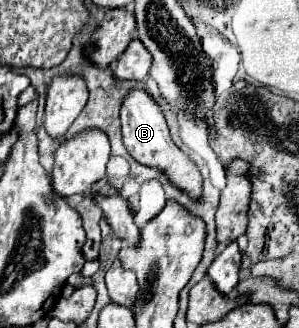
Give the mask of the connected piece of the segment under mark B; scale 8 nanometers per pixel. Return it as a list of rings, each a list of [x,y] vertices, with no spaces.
[[[133,88],[127,92],[127,96],[123,98],[123,104],[121,104],[121,126],[123,126],[123,144],[125,144],[127,152],[139,164],[161,168],[175,186],[187,190],[193,198],[199,198],[201,174],[199,174],[197,166],[171,140],[165,116],[149,92],[145,92],[141,88]]]

